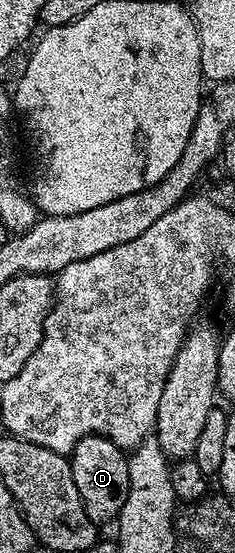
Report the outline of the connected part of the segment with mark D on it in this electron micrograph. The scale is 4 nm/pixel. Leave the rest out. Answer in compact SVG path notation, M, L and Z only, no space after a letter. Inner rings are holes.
M90 434L82 438L71 449L69 459L73 481L77 486L77 492L80 493L81 500L84 502L89 520L96 524L114 523L125 508L125 500L131 491L128 455L120 446L113 444L109 439L102 438L99 434Z

